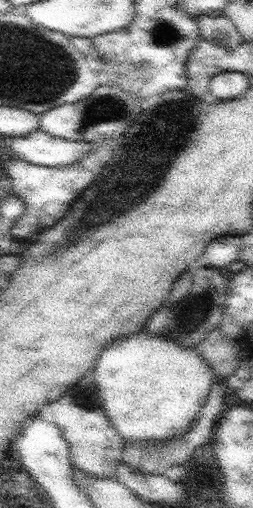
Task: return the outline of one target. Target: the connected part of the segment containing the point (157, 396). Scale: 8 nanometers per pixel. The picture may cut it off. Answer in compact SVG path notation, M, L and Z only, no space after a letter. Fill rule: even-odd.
M146 330L109 344L94 375L102 407L125 444L158 444L186 434L217 382L216 373L195 347L180 346Z

